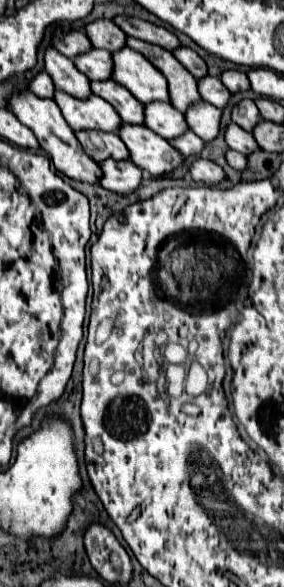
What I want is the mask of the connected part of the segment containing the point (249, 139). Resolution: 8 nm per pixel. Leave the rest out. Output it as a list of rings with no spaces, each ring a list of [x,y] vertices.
[[[229,122],[227,128],[225,128],[225,144],[231,148],[231,150],[237,150],[241,154],[251,154],[253,150],[257,150],[257,142],[253,140],[253,134],[239,128],[237,124]]]

